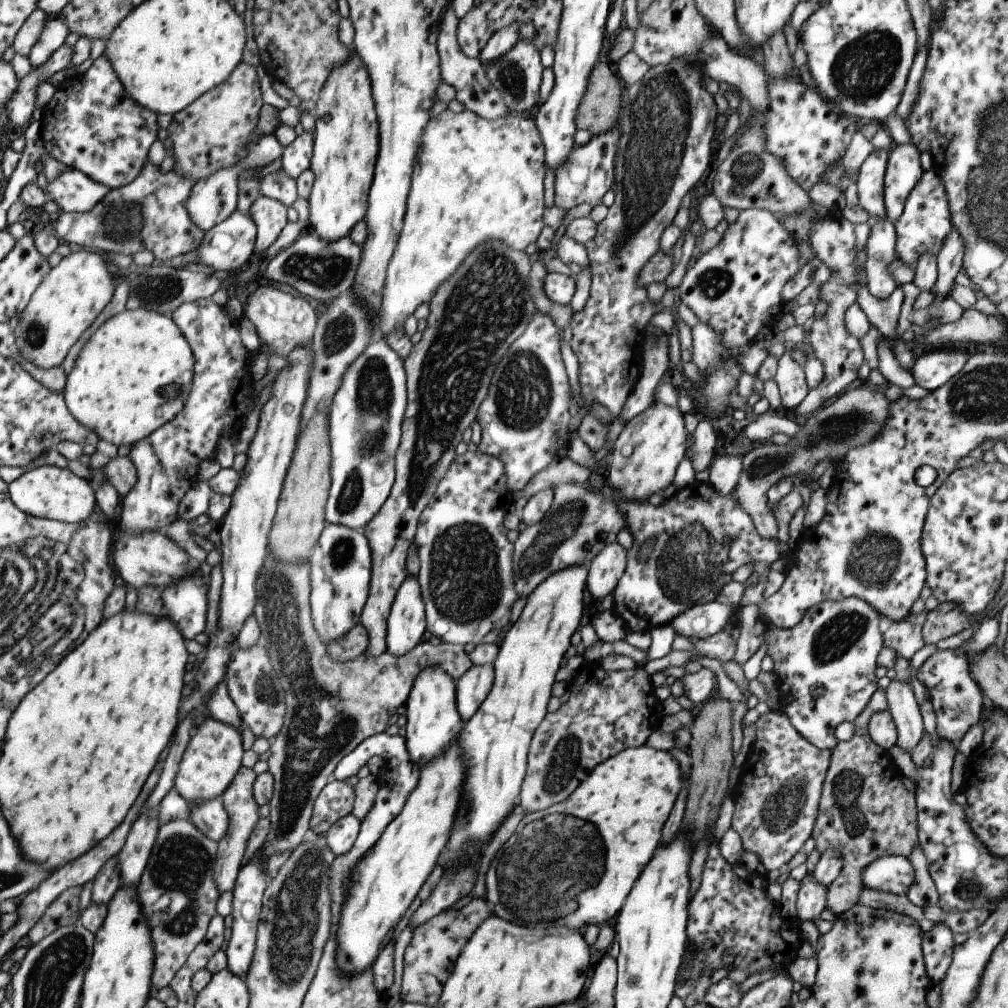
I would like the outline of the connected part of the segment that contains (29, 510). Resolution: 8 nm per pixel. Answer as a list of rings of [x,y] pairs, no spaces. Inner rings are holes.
[[[43,465],[29,470],[8,484],[7,496],[12,503],[29,517],[79,523],[89,518],[95,508],[94,490],[87,480],[81,479],[69,470]]]

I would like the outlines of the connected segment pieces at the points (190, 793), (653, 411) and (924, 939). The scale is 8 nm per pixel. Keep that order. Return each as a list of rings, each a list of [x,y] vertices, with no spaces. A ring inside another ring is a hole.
[[[205,716],[193,730],[173,779],[173,788],[187,804],[219,798],[239,770],[241,754],[244,751],[240,732],[234,726],[219,722],[211,716]]]
[[[654,401],[629,419],[614,441],[607,466],[607,483],[628,502],[647,501],[651,495],[672,484],[679,461],[687,456],[690,438],[683,427],[683,414],[677,408]]]
[[[934,922],[929,931],[921,937],[922,959],[925,970],[933,983],[938,983],[952,961],[953,942],[949,927],[942,922]]]

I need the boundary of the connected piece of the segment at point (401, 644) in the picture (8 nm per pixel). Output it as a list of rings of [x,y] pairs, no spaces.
[[[407,574],[396,590],[386,620],[386,652],[394,657],[409,652],[421,642],[421,635],[425,630],[420,586],[416,576]]]

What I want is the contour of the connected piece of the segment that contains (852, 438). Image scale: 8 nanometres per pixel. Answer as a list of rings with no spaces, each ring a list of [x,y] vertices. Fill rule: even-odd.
[[[856,383],[836,399],[814,410],[799,432],[795,436],[791,434],[786,444],[760,442],[741,456],[742,469],[733,490],[733,498],[738,508],[749,515],[759,537],[775,540],[777,534],[775,519],[765,509],[765,494],[769,487],[781,477],[789,477],[796,482],[795,476],[799,472],[811,471],[816,462],[827,456],[832,456],[830,462],[834,465],[835,460],[843,458],[848,448],[869,442],[879,432],[884,420],[888,420],[888,402],[881,388]]]

